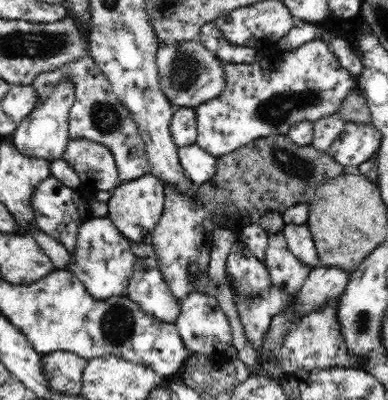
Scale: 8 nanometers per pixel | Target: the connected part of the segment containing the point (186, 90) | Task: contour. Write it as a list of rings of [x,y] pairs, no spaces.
[[[199,40],[178,41],[160,45],[156,54],[160,88],[172,104],[197,107],[223,93],[225,83],[224,62]]]

